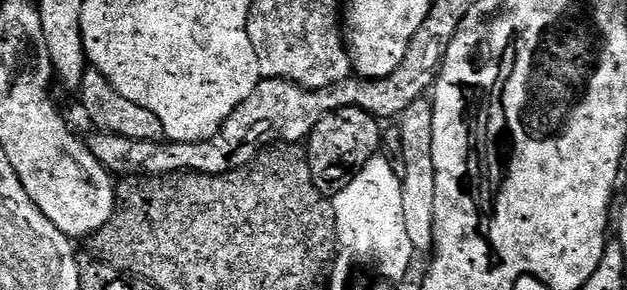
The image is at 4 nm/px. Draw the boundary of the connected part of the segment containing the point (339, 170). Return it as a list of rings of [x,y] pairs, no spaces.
[[[336,109],[315,124],[309,138],[311,166],[324,182],[339,180],[343,183],[373,158],[380,156],[383,145],[383,129],[380,118],[360,109]]]

